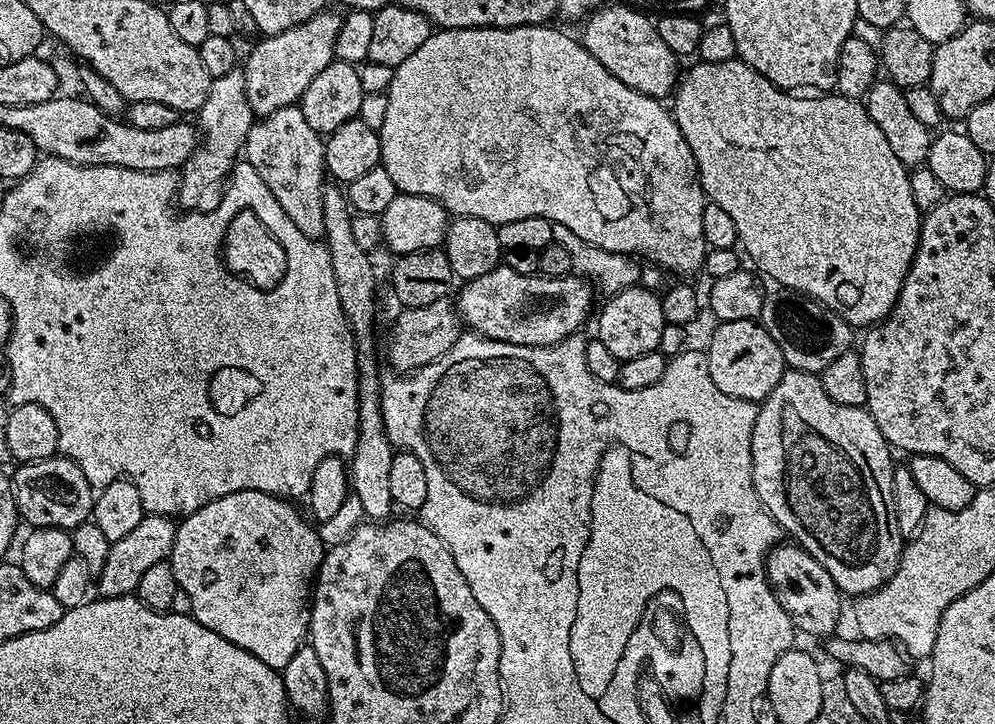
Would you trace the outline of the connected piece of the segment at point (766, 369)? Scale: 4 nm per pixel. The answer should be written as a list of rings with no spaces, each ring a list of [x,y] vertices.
[[[729,320],[717,323],[712,337],[708,340],[706,355],[710,378],[714,378],[714,386],[722,390],[722,394],[730,394],[730,398],[742,398],[753,402],[762,402],[778,386],[782,374],[786,370],[782,350],[778,350],[778,342],[766,334],[764,327],[756,320]]]

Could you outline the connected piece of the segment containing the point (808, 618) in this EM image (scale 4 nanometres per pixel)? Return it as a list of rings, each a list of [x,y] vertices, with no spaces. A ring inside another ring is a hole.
[[[795,542],[784,543],[777,543],[764,564],[773,594],[803,635],[805,632],[808,636],[820,636],[819,638],[832,636],[837,631],[836,623],[840,620],[840,587],[836,585],[834,578],[830,578],[830,574],[826,574],[822,562],[814,562],[805,548]]]

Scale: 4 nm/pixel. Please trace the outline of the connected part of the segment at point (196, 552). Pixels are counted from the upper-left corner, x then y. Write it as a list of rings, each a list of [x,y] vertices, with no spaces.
[[[242,490],[234,494],[226,494],[198,510],[187,513],[177,523],[176,537],[174,538],[174,546],[172,547],[172,555],[170,557],[174,578],[178,582],[178,586],[190,598],[190,603],[193,607],[191,616],[198,622],[202,622],[202,626],[206,626],[206,630],[214,630],[214,634],[222,634],[222,638],[226,638],[226,642],[230,642],[234,646],[242,646],[242,650],[254,654],[254,658],[266,662],[266,666],[277,670],[283,670],[286,662],[290,662],[290,658],[297,654],[299,648],[304,646],[309,639],[310,625],[312,623],[314,581],[316,573],[320,571],[320,563],[324,560],[324,553],[326,551],[326,544],[320,541],[319,534],[311,528],[313,525],[306,519],[305,513],[303,511],[300,513],[292,504],[295,503],[278,496],[271,496],[268,492],[259,492],[258,490]]]

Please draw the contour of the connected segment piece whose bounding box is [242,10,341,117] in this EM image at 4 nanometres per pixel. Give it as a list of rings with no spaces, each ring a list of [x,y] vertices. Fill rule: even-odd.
[[[325,10],[290,30],[255,41],[257,44],[253,46],[248,61],[245,64],[243,61],[242,71],[246,98],[257,117],[269,116],[274,114],[274,110],[282,110],[291,104],[299,105],[306,94],[306,86],[310,86],[310,82],[314,82],[314,78],[318,78],[318,74],[322,74],[322,70],[336,59],[334,42],[338,42],[340,22],[339,15]]]

